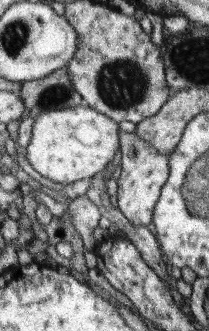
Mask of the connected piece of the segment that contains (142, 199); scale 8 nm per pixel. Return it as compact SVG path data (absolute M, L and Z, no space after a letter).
M121 131L121 174L117 180L117 209L136 226L153 222L154 207L161 198L162 187L170 176L170 154L162 154L148 142L138 138L135 132Z

